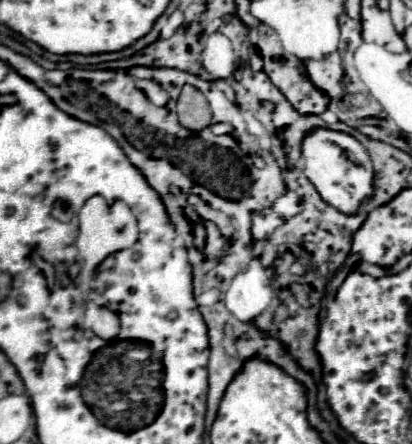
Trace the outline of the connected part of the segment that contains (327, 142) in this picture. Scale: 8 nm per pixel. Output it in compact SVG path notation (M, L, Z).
M314 128L314 132L308 132L302 138L302 156L304 156L304 176L314 184L314 188L318 190L318 194L332 204L336 210L344 212L344 214L356 214L360 204L372 196L372 162L368 158L366 148L352 136L344 134L344 132L336 132L336 130L328 130L328 128Z

